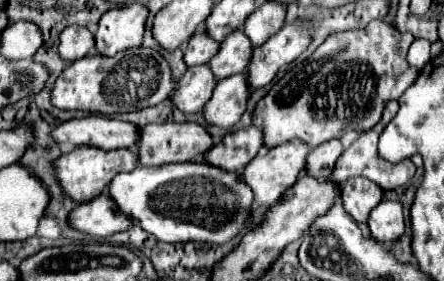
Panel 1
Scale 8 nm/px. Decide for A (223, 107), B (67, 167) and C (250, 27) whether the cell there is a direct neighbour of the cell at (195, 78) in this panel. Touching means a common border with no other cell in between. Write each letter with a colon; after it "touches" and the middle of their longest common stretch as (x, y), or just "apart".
A: touches (211, 96)
B: apart
C: apart

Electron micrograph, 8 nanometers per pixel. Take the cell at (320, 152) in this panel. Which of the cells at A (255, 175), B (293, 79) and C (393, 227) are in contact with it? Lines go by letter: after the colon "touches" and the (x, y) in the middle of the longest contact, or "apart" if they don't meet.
A: touches (306, 160)
B: touches (326, 141)
C: apart

